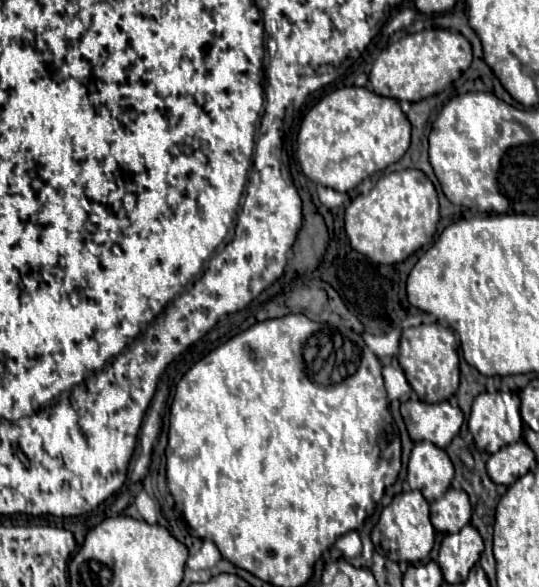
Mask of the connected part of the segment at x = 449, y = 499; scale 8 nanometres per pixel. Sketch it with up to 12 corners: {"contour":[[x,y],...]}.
{"contour":[[459,488],[431,502],[435,530],[457,534],[471,502]]}

